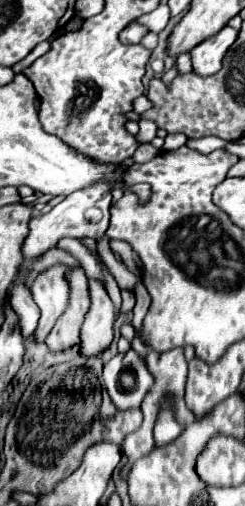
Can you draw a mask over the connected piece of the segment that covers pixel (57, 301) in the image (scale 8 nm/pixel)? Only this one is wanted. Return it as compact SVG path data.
M55 265L47 271L43 271L37 281L33 283L33 299L41 309L41 319L39 325L33 333L33 339L37 343L43 343L49 331L53 329L55 321L61 317L61 313L67 307L69 301L69 287L65 281L65 271L67 265Z

